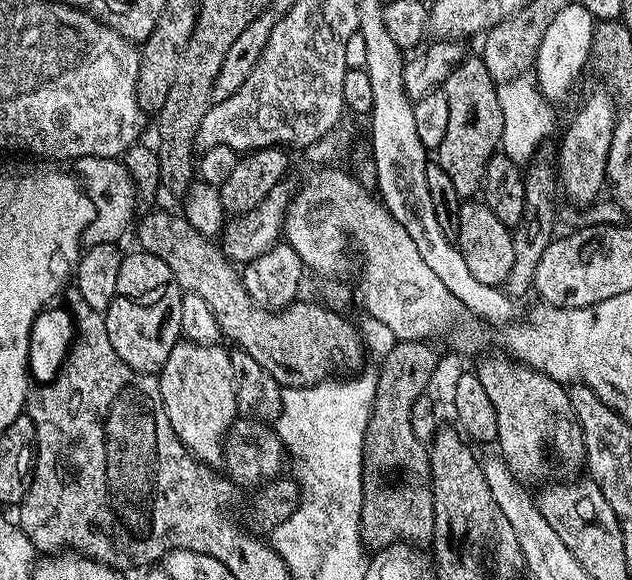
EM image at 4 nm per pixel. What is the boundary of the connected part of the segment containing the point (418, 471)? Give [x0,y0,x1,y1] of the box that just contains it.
[362,341,438,552]

